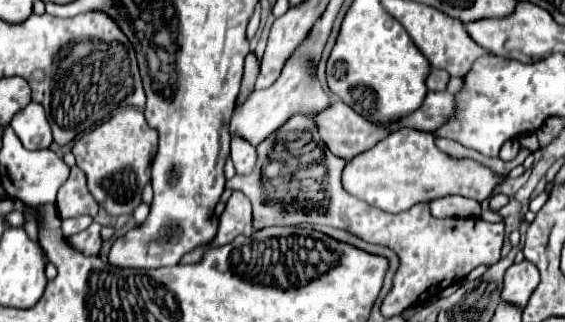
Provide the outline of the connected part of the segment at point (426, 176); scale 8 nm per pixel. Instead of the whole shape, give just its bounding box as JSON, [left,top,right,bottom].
[343,128,505,214]

